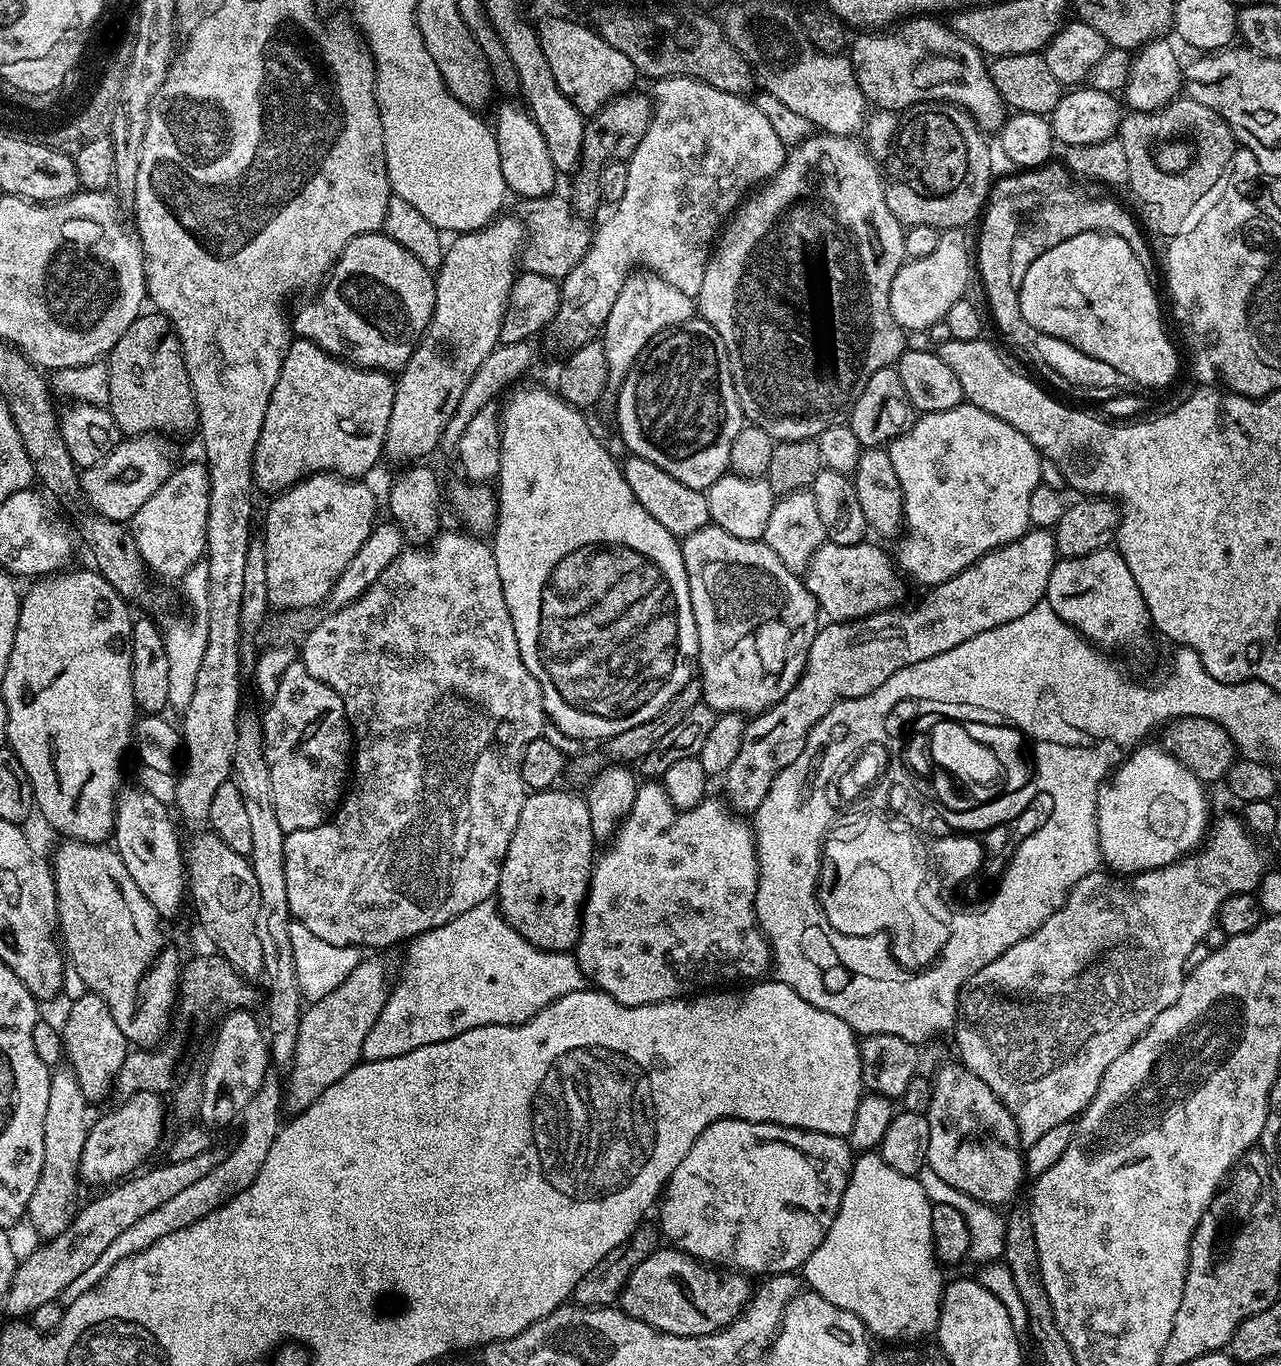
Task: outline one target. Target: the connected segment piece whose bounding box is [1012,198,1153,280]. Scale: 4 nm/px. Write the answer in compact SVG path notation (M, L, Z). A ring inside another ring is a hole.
M1084 198L1081 204L1063 202L1055 205L1052 212L1045 213L1045 217L1041 219L1041 225L1034 226L1034 230L1028 229L1024 236L1020 236L1020 239L1016 240L1016 252L1012 252L1012 276L1016 276L1016 280L1022 280L1020 272L1030 270L1030 262L1034 262L1034 258L1038 258L1038 254L1042 254L1050 246L1054 246L1066 238L1074 238L1076 234L1083 232L1112 232L1118 238L1122 238L1122 242L1126 242L1126 246L1130 246L1130 250L1134 250L1134 258L1138 258L1138 262L1142 262L1144 268L1151 269L1153 267L1152 252L1148 249L1143 234L1140 233L1141 225L1138 220L1138 225L1136 225L1135 218L1122 205L1115 204L1113 200L1112 198Z

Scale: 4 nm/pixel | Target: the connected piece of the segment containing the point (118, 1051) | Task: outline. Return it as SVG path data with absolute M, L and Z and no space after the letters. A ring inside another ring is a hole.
M85 990L82 998L71 1001L67 1005L68 1017L62 1023L62 1035L64 1038L64 1054L66 1057L67 1067L74 1070L74 1074L78 1078L78 1086L82 1088L82 1094L90 1102L96 1102L107 1094L108 1088L113 1087L114 1081L122 1062L130 1051L128 1039L122 1034L122 1030L118 1030L118 1022L114 1022L114 1014L110 1014L110 1006L106 1006L104 999L96 992Z

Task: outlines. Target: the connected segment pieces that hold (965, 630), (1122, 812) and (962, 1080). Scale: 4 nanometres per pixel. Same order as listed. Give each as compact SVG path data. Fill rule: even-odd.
M1044 528L1029 530L1024 532L1014 542L1004 544L996 548L993 552L988 552L985 556L980 556L968 568L964 568L954 578L946 582L929 587L928 592L913 608L904 608L897 606L886 612L875 612L873 616L862 620L850 620L847 622L828 622L817 627L816 637L808 651L808 665L804 668L799 682L786 694L786 698L779 700L772 708L753 715L747 721L744 737L742 738L742 750L738 750L738 758L730 762L727 772L723 773L724 788L728 791L726 800L737 813L752 814L755 813L758 806L762 806L762 798L770 790L774 778L806 746L806 738L810 730L838 702L849 700L850 698L862 698L890 674L902 670L902 666L914 666L914 662L926 662L926 658L934 658L934 654L946 654L946 650L954 650L954 646L962 646L970 638L982 634L986 630L994 630L994 626L1002 626L1006 622L1014 622L1014 618L1022 618L1022 614L1034 610L1047 597L1048 583L1050 574L1058 559L1056 551L1056 537L1051 531Z
M1144 742L1137 747L1135 752L1132 752L1120 764L1120 767L1115 769L1109 775L1108 779L1100 785L1098 790L1098 798L1096 799L1096 825L1098 826L1098 842L1100 843L1100 859L1113 873L1116 874L1135 874L1137 872L1150 872L1165 868L1182 857L1188 855L1189 852L1197 851L1201 847L1202 841L1207 837L1210 831L1210 819L1208 820L1208 796L1204 793L1205 785L1198 779L1191 770L1186 766L1182 766L1182 762L1178 762L1169 754L1167 748Z
M959 1062L948 1064L940 1068L930 1080L932 1086L932 1101L927 1110L927 1118L930 1122L930 1146L926 1157L927 1167L942 1178L954 1190L966 1194L983 1204L1001 1206L1011 1205L1016 1191L1020 1188L1020 1179L1025 1179L1024 1154L1020 1143L1020 1135L1016 1129L1014 1118L1002 1101L974 1074Z

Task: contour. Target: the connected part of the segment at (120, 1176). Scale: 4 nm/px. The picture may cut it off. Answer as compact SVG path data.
M139 1092L127 1097L121 1108L105 1114L101 1120L93 1119L88 1129L86 1146L82 1146L79 1179L88 1184L112 1186L133 1175L140 1163L156 1148L156 1123L164 1116L166 1104L155 1092Z

